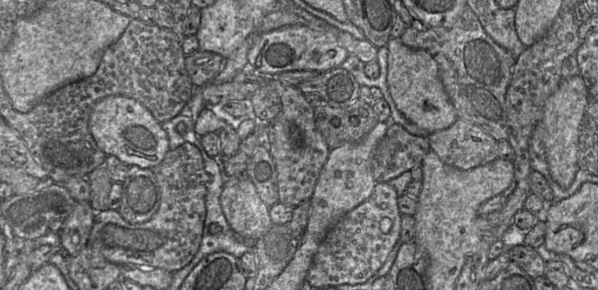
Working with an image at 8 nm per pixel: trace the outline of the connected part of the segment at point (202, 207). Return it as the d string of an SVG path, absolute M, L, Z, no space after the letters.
M184 143L170 150L156 168L161 192L158 211L147 222L127 222L118 210L97 212L87 246L97 249L109 262L160 268L174 273L187 266L198 253L207 213L208 173L200 148Z

